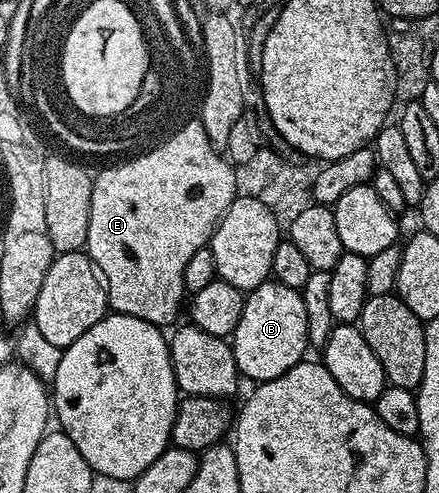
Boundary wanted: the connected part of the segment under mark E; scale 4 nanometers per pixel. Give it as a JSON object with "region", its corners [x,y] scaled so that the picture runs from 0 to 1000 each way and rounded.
{"region":[[[440,241],[403,264],[399,272],[376,286],[369,302],[326,320],[326,327],[289,327],[273,335],[228,341],[212,359],[212,404],[207,406],[207,426],[203,428],[203,477],[194,511],[205,521],[207,531],[226,546],[228,556],[244,582],[244,615],[260,633],[303,639],[312,647],[330,647],[342,659],[380,663],[380,657],[408,635],[408,617],[419,617],[421,588],[417,582],[417,552],[421,533],[440,525],[440,515],[460,505],[474,503],[490,462],[499,458],[499,446],[513,436],[519,420],[535,410],[540,385],[535,381],[538,337],[517,325],[501,304],[492,302],[476,274],[467,274],[467,258],[460,247]]]}

